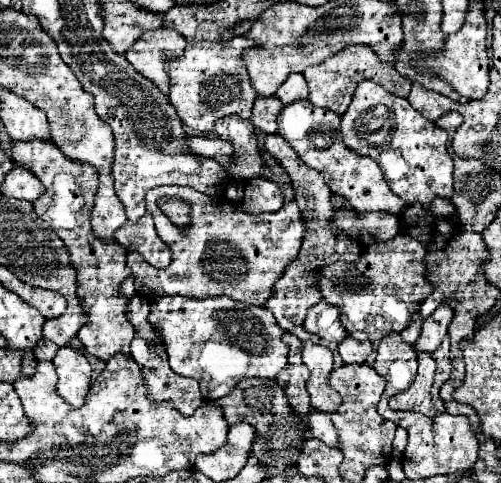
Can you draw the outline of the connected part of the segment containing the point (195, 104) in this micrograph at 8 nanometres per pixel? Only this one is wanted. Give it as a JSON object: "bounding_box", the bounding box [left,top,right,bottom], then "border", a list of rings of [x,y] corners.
{"bounding_box":[169,36,257,132],"border":[[[239,36],[231,42],[187,42],[181,58],[169,58],[169,102],[185,126],[209,132],[215,122],[225,116],[251,118],[257,90],[243,64],[243,50],[253,46],[257,46],[257,42]]]}

